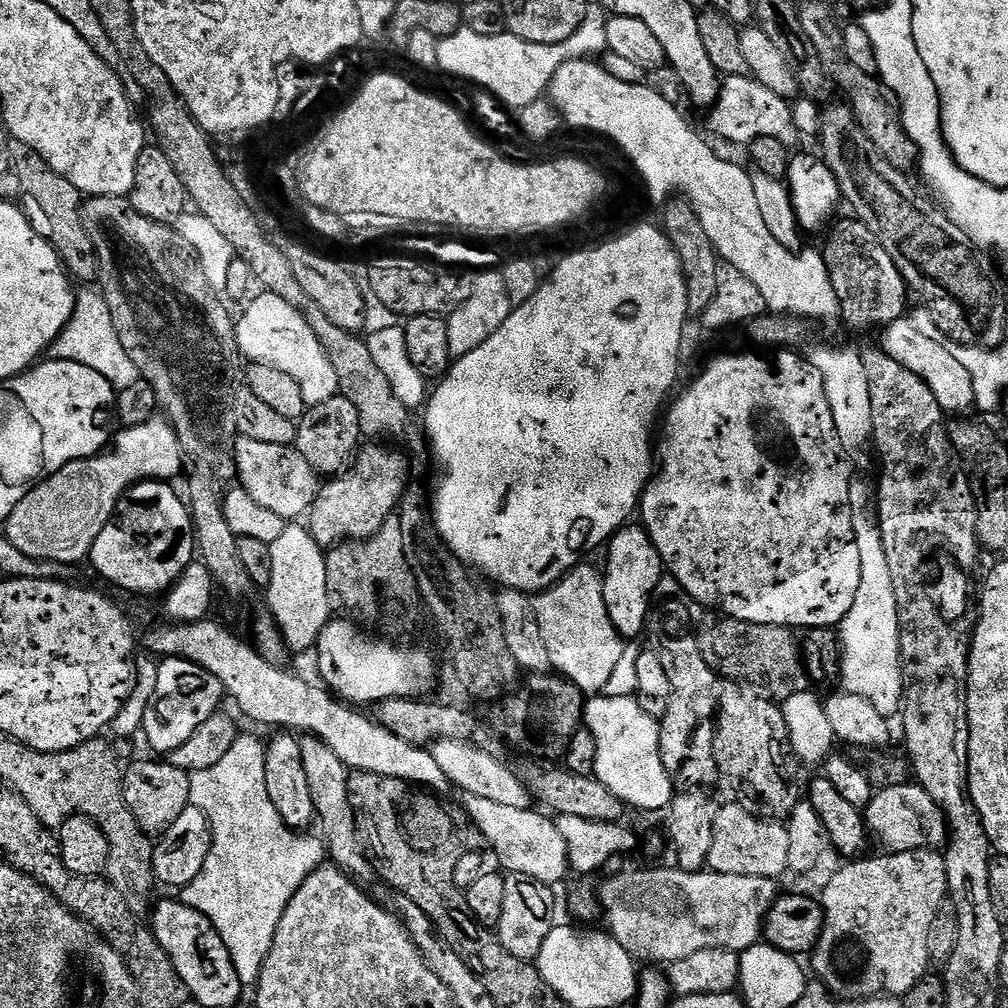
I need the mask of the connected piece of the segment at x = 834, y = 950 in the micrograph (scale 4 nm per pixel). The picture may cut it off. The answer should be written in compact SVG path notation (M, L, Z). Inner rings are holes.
M930 848L883 855L845 863L848 865L838 869L824 888L824 929L810 959L815 979L821 980L841 1001L869 1000L875 996L902 998L930 972L930 934L934 918L948 896L944 857Z

